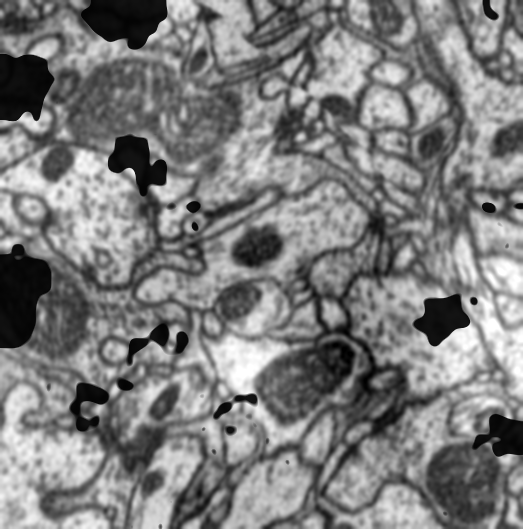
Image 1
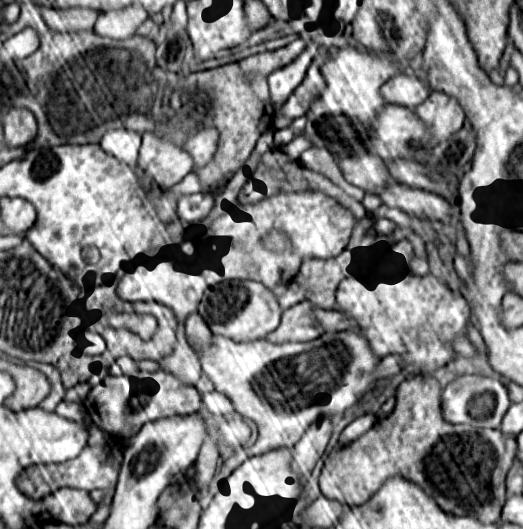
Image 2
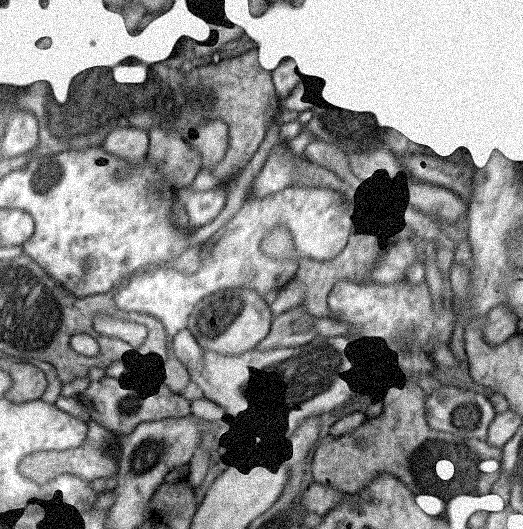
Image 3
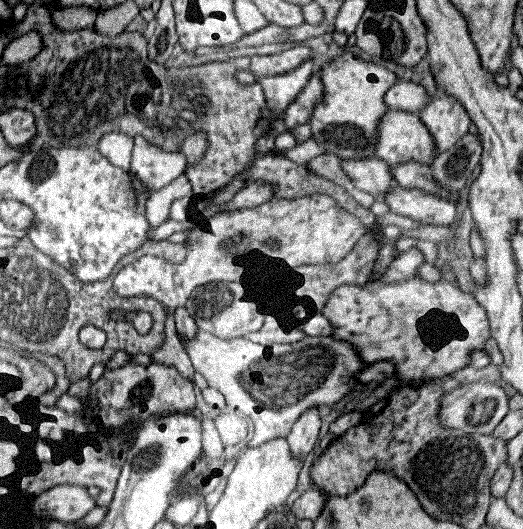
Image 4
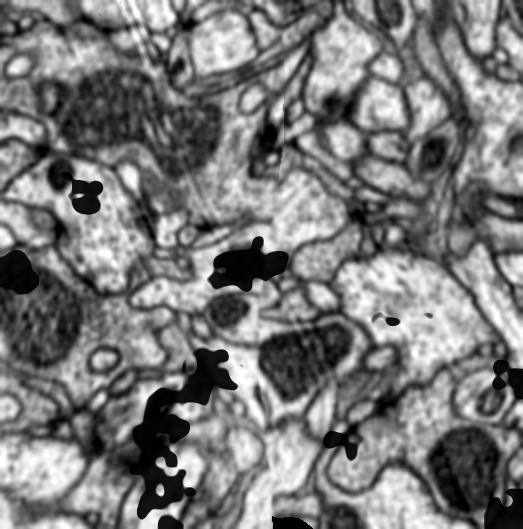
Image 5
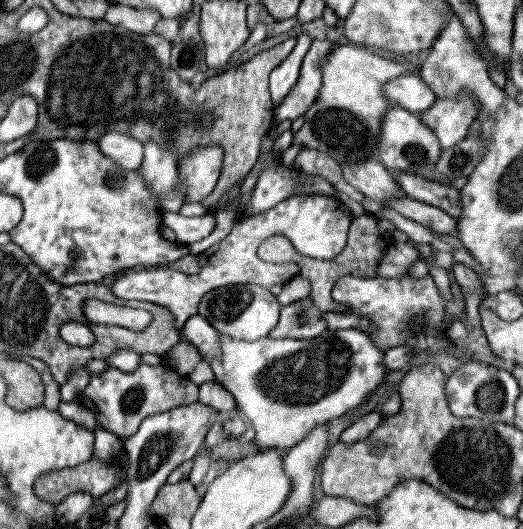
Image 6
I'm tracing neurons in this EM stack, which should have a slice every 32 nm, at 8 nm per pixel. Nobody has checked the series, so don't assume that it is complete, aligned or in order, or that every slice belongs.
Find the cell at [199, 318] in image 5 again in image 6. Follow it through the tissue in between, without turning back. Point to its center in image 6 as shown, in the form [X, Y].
[204, 337]

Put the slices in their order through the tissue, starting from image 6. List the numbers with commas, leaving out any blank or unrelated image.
6, 3, 2, 4, 1, 5

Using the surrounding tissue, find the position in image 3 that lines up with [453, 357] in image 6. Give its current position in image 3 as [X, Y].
[434, 378]

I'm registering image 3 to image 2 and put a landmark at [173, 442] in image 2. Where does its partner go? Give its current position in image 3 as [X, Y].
[167, 443]

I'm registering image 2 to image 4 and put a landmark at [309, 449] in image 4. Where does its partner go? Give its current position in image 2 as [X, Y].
[318, 457]

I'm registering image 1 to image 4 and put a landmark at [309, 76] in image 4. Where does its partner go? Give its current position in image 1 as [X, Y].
[306, 53]

